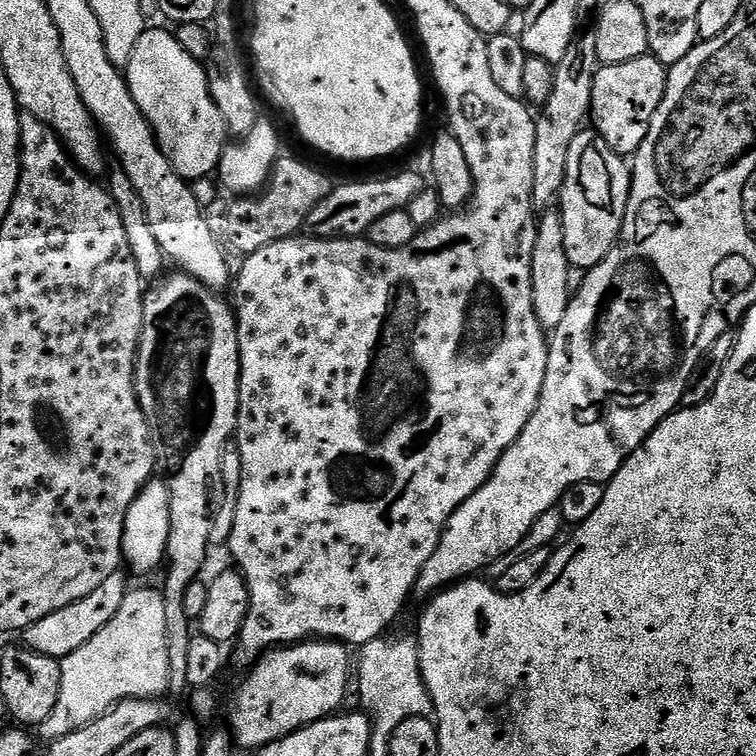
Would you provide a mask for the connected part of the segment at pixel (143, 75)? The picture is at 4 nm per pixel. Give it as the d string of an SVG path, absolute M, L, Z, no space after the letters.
M152 27L138 38L138 46L134 46L134 54L130 54L126 65L128 89L150 122L162 154L166 154L177 174L189 182L211 177L219 169L230 136L212 97L210 76L204 73L204 67L178 46L171 31Z

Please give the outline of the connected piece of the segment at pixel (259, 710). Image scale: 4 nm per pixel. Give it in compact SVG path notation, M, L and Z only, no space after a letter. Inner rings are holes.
M306 640L302 644L290 644L282 648L274 648L270 652L265 652L255 664L252 665L248 676L240 684L240 689L236 692L236 705L232 708L232 728L230 727L230 735L237 745L240 744L244 748L256 748L256 750L264 749L272 742L278 742L282 738L286 738L290 734L294 734L298 730L302 730L306 726L310 726L314 722L324 720L326 717L339 713L341 711L340 703L344 700L344 695L348 692L348 680L350 684L350 670L348 674L348 652L349 649L345 645L334 640Z

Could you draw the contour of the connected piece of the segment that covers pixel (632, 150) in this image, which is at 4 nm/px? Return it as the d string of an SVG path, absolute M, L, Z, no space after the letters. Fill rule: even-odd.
M649 54L639 56L630 62L621 64L605 64L597 67L594 86L592 87L592 111L590 113L591 123L594 131L600 135L619 156L625 158L635 157L636 151L642 146L646 134L650 130L650 122L654 122L654 114L658 114L658 106L664 97L664 91L668 85L668 68L662 62L658 62Z

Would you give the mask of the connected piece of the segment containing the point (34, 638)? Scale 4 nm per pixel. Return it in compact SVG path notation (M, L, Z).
M123 571L110 574L110 578L106 578L106 582L101 582L86 598L78 598L78 602L70 606L62 606L62 610L46 614L46 618L38 618L34 626L24 629L23 647L61 661L65 656L74 654L74 650L86 646L86 642L90 642L90 638L94 638L94 634L98 634L98 630L102 630L102 626L106 626L106 622L110 622L114 614L118 614L122 598L126 598L130 591L130 584L124 581L124 575Z

